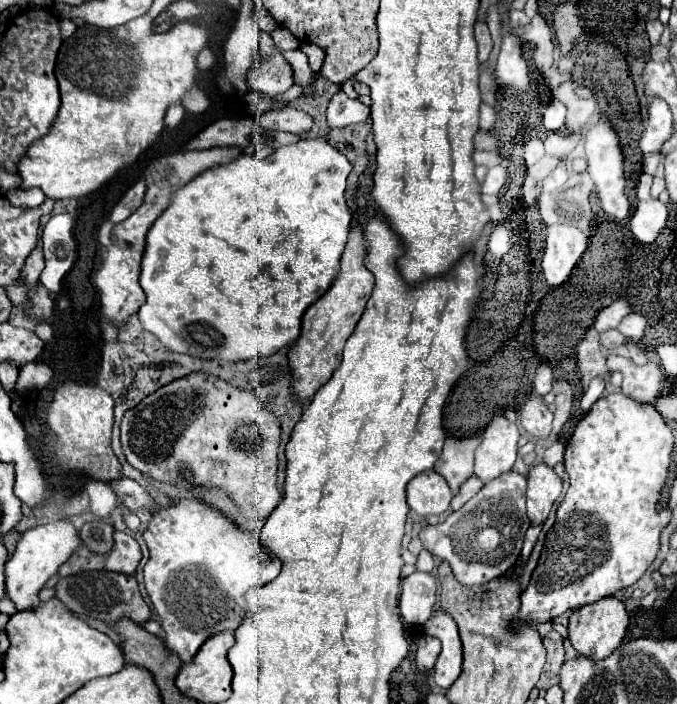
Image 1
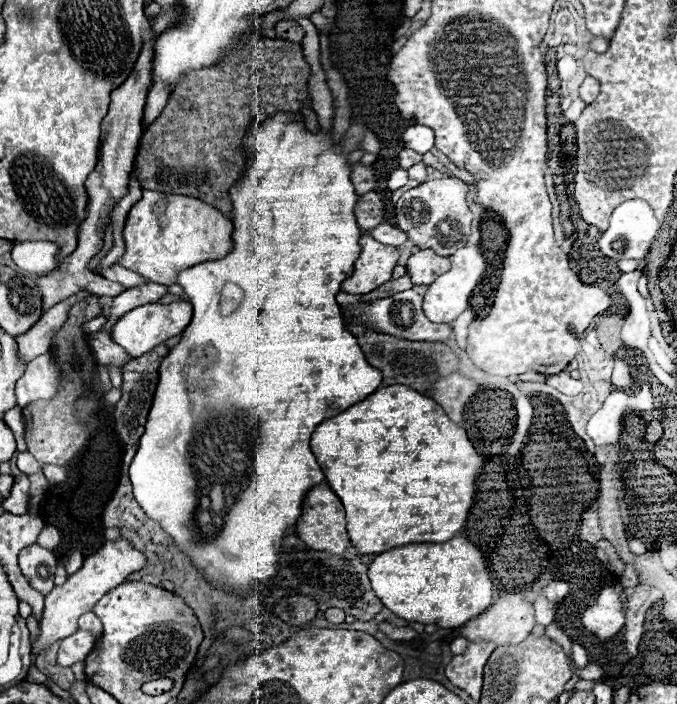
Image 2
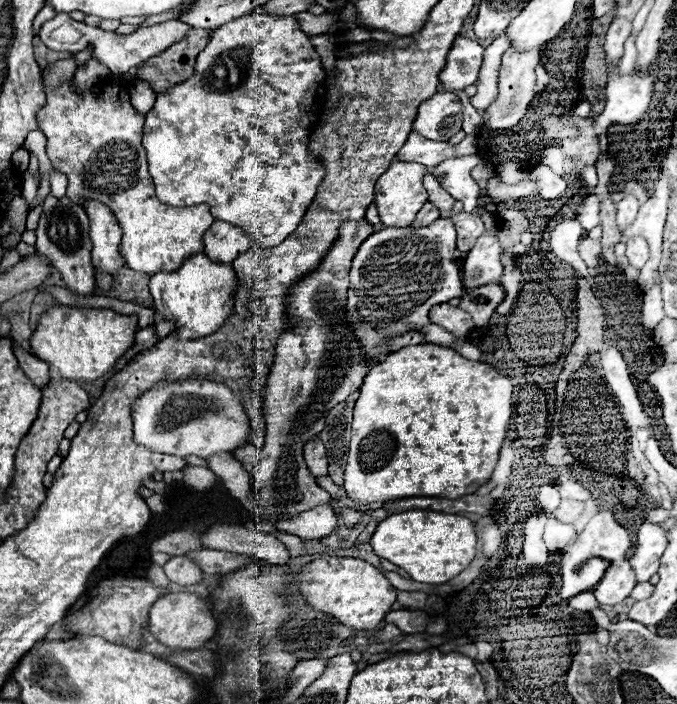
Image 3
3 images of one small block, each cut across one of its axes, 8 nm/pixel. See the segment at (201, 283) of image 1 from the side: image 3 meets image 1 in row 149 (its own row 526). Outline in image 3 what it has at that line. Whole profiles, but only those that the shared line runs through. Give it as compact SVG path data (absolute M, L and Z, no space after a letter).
M316 506L312 510L306 510L306 514L300 514L298 518L280 522L278 528L282 532L294 534L298 538L324 538L334 532L336 528L336 514L332 506Z

